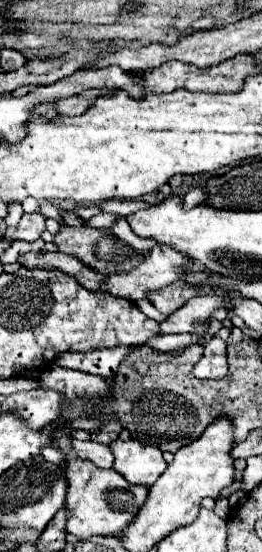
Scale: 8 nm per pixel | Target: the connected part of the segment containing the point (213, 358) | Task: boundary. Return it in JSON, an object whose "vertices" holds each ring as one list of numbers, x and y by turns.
{"vertices":[[222,327,216,336,212,336,204,344,204,356,202,360,194,366,194,376,196,378,224,378,228,372,226,364,226,340,230,336,230,330]]}

